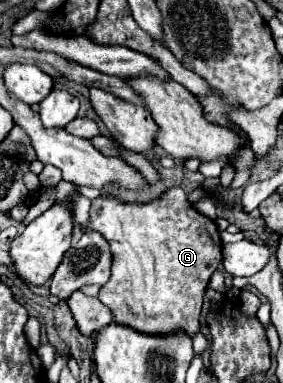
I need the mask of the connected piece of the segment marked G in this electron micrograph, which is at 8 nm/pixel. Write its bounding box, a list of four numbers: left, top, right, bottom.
[90,188,222,336]

